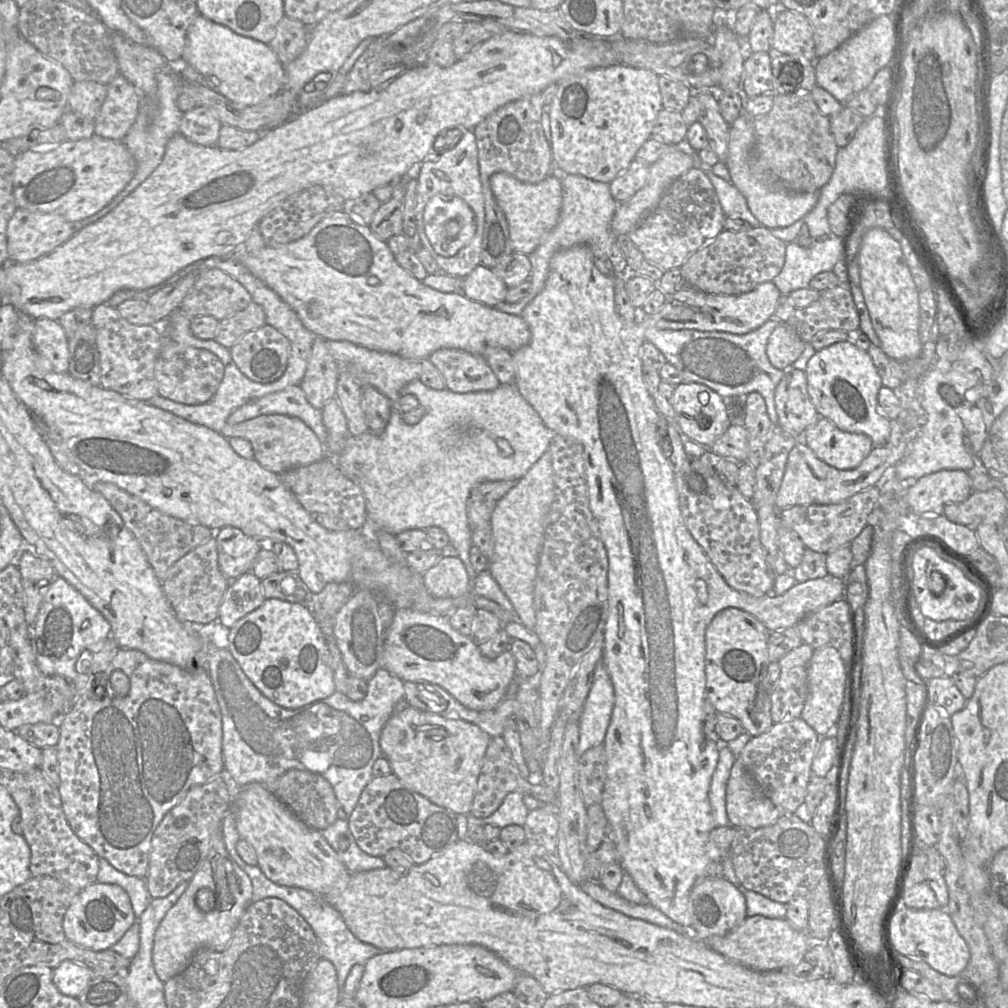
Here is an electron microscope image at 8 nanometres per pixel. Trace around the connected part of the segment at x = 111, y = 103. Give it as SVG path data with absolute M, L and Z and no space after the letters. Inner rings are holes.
M117 72L107 85L107 96L94 120L94 134L123 141L136 120L142 100L137 88Z

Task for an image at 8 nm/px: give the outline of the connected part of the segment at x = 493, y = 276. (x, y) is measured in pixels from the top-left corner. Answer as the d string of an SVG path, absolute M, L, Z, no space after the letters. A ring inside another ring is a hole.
M480 264L462 280L461 292L470 300L495 307L504 302L508 287L492 269Z

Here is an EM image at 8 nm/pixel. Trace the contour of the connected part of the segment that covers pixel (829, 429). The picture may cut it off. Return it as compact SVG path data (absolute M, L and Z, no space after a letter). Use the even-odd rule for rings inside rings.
M825 417L805 430L803 442L819 459L839 470L858 467L874 448L864 433L841 430Z

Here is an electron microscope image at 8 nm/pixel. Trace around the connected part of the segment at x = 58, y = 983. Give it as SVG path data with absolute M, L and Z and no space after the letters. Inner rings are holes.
M71 960L61 962L52 972L52 981L56 988L62 994L72 998L78 998L93 978L99 977L92 977L91 972L85 966Z

